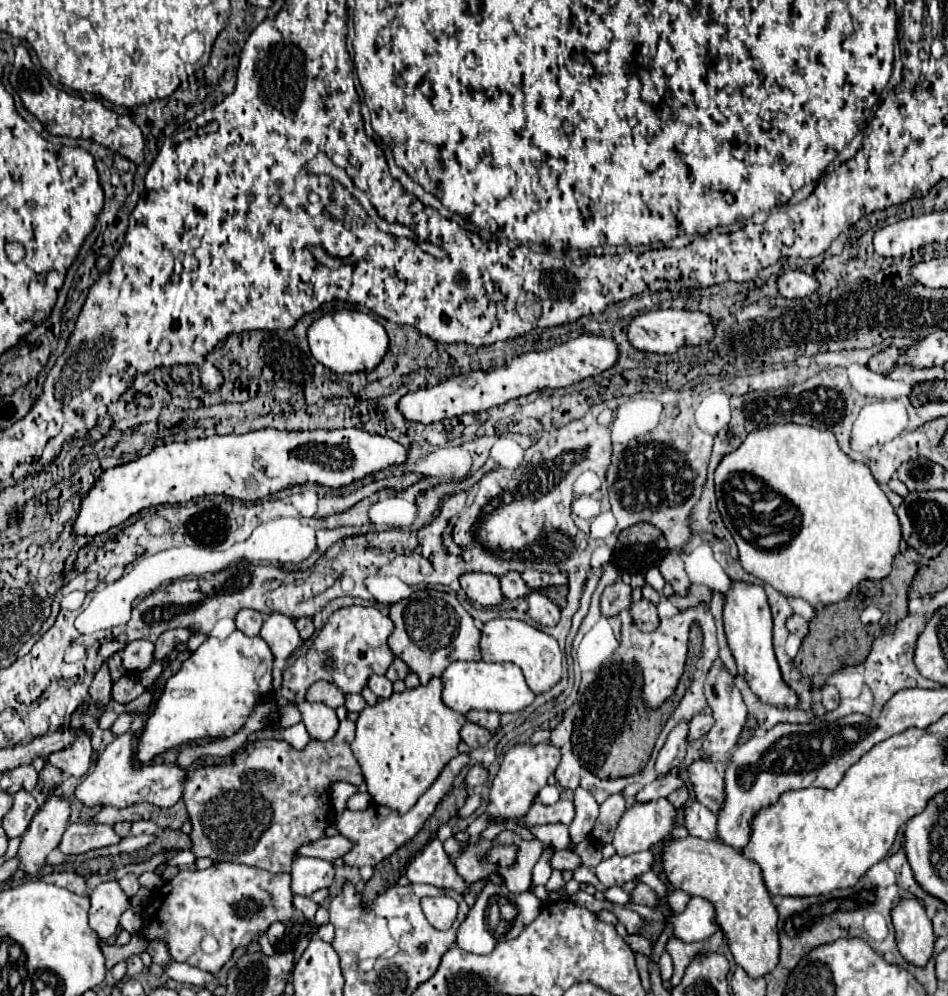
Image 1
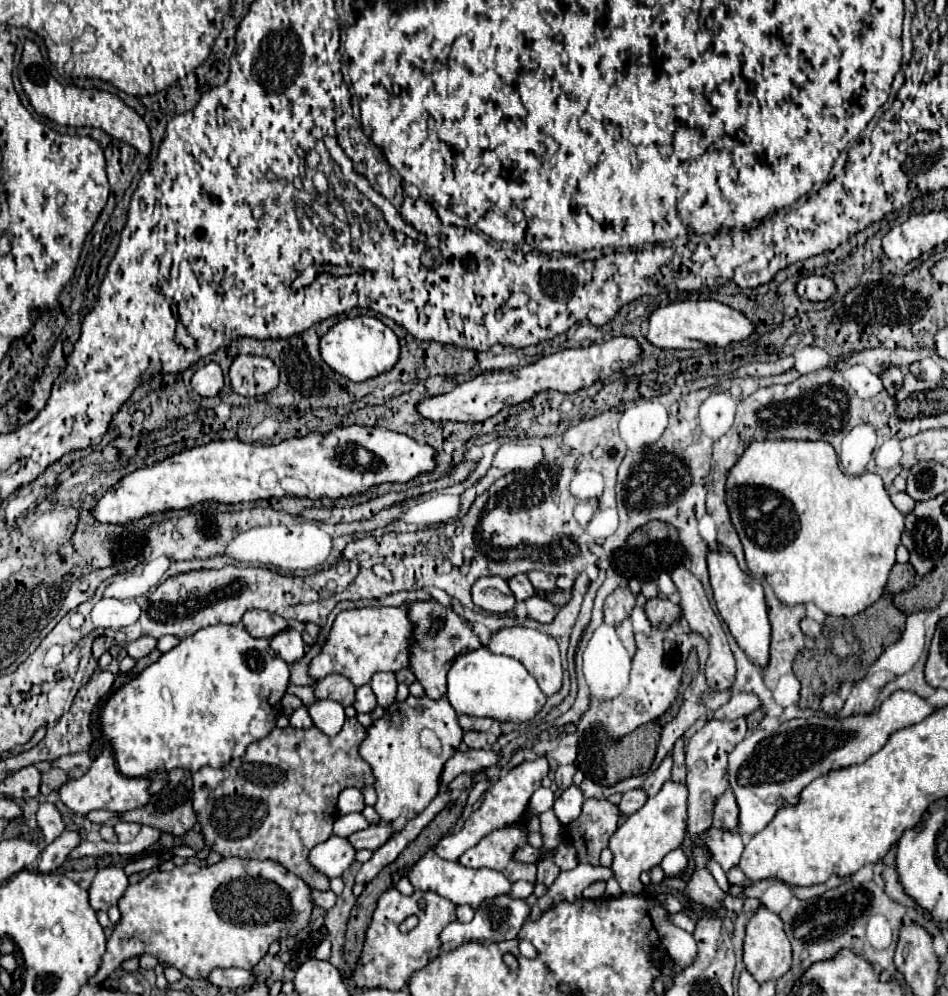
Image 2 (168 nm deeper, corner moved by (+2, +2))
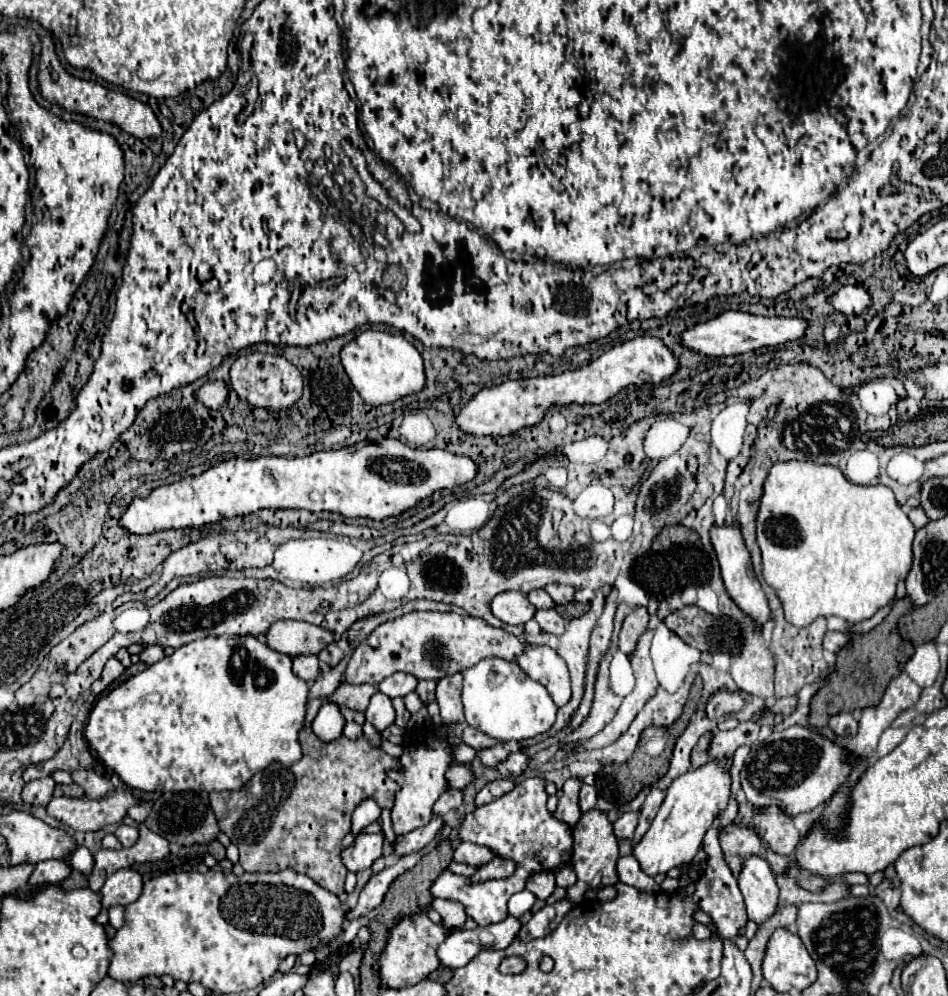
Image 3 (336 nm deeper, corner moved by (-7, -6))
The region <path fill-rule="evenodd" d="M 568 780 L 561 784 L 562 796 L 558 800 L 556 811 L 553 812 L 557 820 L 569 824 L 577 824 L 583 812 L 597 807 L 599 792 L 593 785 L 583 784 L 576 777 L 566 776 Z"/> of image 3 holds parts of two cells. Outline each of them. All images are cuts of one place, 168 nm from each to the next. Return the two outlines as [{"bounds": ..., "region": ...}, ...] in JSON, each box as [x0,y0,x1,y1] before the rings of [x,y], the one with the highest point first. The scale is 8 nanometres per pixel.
[{"bounds":[553,776,582,827],"region":[[[566,776],[568,780],[561,784],[562,796],[558,800],[556,811],[553,812],[557,820],[569,824],[571,827],[577,824],[582,816],[579,805],[581,780],[576,777]]]},{"bounds":[579,783,599,812],"region":[[[581,783],[581,790],[579,795],[579,805],[580,810],[583,812],[588,812],[588,810],[593,810],[597,807],[596,801],[599,797],[599,792],[593,785]]]}]

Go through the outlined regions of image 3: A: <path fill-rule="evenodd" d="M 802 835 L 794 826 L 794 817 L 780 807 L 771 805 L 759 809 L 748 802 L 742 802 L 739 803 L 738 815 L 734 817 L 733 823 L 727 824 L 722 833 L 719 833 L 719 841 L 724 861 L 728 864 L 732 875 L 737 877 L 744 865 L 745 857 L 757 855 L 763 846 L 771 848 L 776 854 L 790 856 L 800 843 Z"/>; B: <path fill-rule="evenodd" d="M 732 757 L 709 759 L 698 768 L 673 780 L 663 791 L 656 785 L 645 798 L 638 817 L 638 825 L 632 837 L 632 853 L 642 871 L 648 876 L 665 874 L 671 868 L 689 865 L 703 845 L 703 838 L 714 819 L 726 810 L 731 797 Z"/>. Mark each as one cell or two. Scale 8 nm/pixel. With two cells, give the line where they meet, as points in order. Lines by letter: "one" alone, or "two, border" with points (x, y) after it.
A: two, border (733, 823), (749, 827), (764, 845)
B: two, border (665, 791), (663, 800), (649, 828), (633, 846)

